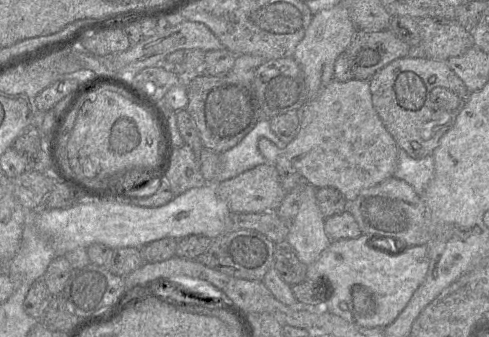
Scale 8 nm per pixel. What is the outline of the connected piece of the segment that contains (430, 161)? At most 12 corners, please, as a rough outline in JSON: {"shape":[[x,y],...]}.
{"shape":[[398,148],[393,177],[422,196],[434,176],[434,159]]}

